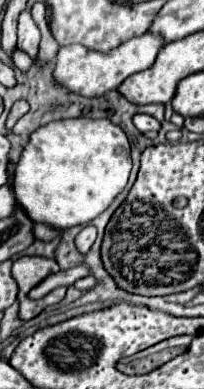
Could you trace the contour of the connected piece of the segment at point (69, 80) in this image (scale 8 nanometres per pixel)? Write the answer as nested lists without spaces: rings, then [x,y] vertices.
[[[145,32],[141,36],[135,36],[123,44],[119,44],[115,50],[109,52],[97,52],[97,50],[89,50],[83,44],[75,44],[75,46],[65,46],[59,50],[57,60],[55,60],[55,78],[71,92],[81,94],[81,96],[103,96],[109,90],[119,88],[119,84],[129,78],[131,74],[143,72],[147,68],[151,68],[151,64],[155,62],[159,50],[165,46],[163,36],[153,34],[153,32]]]

